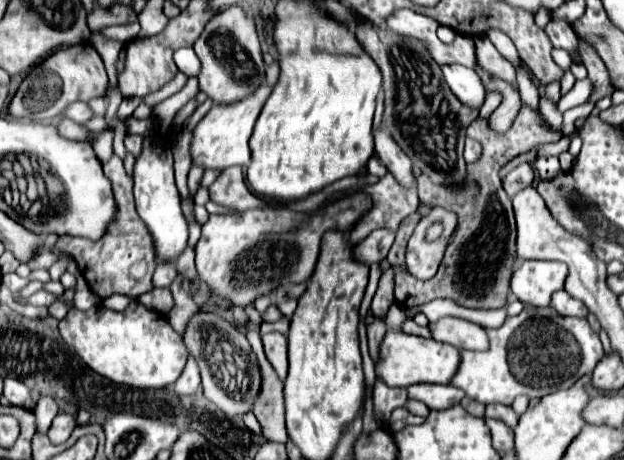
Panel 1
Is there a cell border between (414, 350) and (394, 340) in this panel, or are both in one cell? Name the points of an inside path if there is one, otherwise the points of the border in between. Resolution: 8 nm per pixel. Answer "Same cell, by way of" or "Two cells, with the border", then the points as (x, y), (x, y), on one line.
Same cell, by way of (404, 342)

